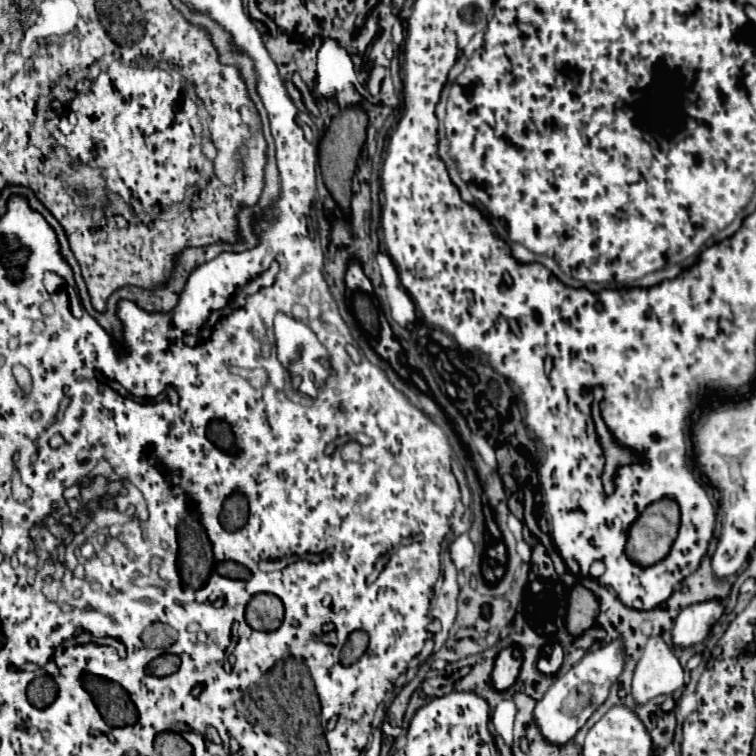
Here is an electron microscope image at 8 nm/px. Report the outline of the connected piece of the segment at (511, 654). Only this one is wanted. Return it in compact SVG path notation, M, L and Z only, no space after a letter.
M520 646L504 648L498 654L496 664L494 664L494 672L492 672L494 688L500 690L500 692L508 690L516 682L520 666L522 666L522 650L520 650Z

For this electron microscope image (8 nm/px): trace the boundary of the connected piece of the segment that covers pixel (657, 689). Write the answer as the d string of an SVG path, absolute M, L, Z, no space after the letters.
M652 636L634 670L634 700L638 704L646 704L650 698L658 694L672 694L684 684L684 668L680 666L674 650L662 640L662 636Z

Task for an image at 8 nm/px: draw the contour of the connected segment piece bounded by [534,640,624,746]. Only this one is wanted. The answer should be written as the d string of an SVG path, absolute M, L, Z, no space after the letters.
M612 640L610 644L602 644L598 650L586 652L586 656L580 662L576 662L566 674L556 676L554 684L534 710L536 722L544 738L558 746L572 740L574 734L592 716L592 712L608 698L610 686L618 680L622 670L624 670L624 646L620 640Z

